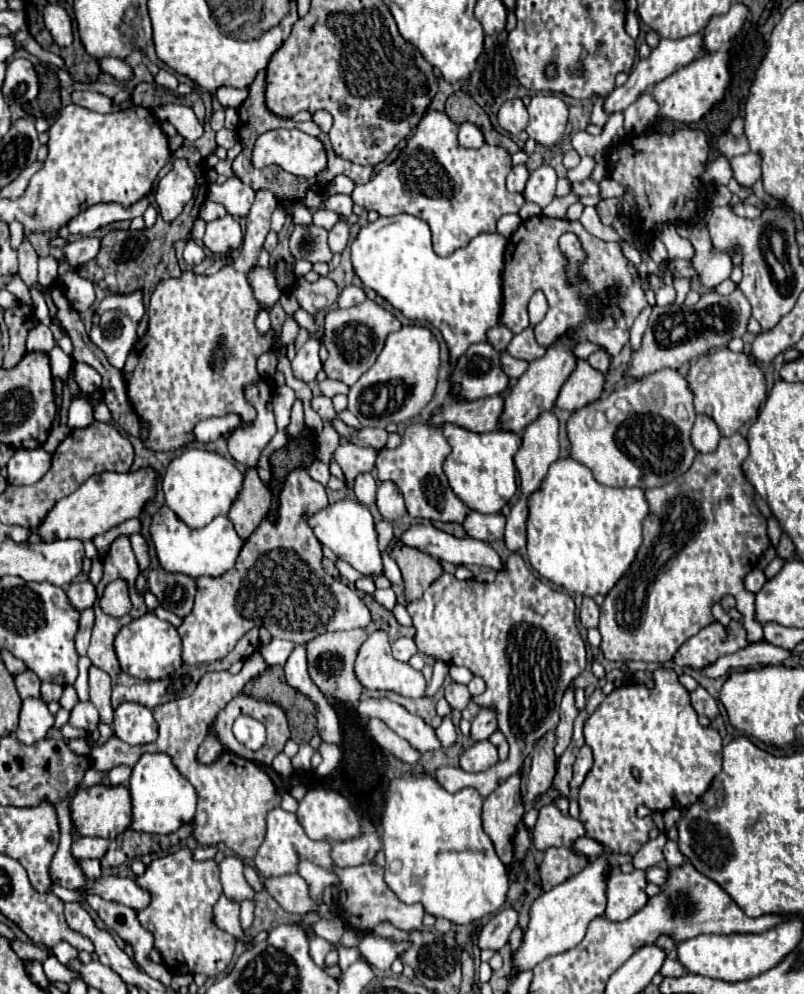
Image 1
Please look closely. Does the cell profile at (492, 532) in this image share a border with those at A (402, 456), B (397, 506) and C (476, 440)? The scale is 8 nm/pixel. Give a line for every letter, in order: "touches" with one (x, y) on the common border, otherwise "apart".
A: touches (466, 517)
B: apart
C: touches (486, 513)

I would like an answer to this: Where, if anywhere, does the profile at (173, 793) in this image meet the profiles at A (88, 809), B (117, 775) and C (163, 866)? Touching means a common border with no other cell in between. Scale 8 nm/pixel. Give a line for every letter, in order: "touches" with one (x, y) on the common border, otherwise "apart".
A: touches (131, 805)
B: touches (130, 777)
C: apart

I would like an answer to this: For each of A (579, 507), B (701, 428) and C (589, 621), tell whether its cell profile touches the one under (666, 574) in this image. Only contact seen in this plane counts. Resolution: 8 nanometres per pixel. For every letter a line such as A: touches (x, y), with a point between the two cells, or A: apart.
A: touches (640, 543)
B: touches (711, 451)
C: touches (598, 617)

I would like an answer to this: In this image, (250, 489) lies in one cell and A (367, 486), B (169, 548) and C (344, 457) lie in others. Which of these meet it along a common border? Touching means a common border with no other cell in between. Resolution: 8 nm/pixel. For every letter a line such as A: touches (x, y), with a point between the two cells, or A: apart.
A: apart
B: touches (235, 528)
C: apart

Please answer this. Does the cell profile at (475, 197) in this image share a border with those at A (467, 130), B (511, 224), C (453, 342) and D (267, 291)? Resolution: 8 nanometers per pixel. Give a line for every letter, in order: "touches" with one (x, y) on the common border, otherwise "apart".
A: touches (462, 145)
B: touches (501, 216)
C: touches (430, 233)
D: apart

